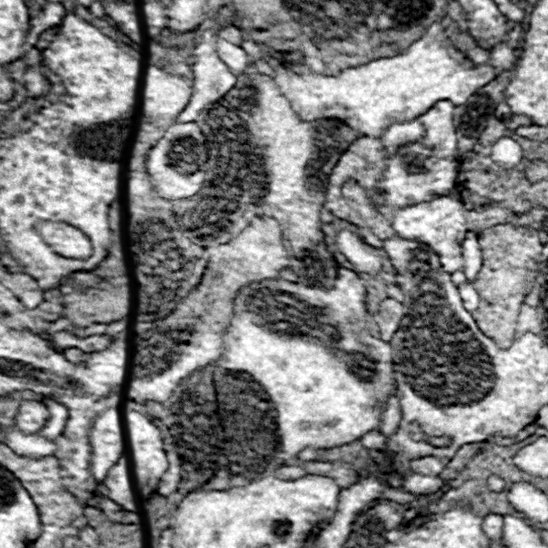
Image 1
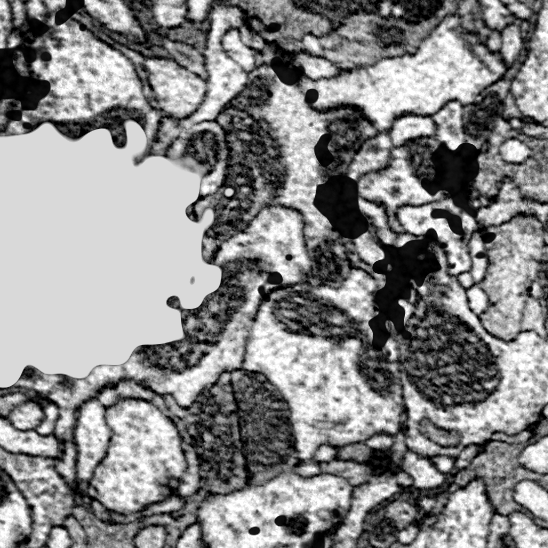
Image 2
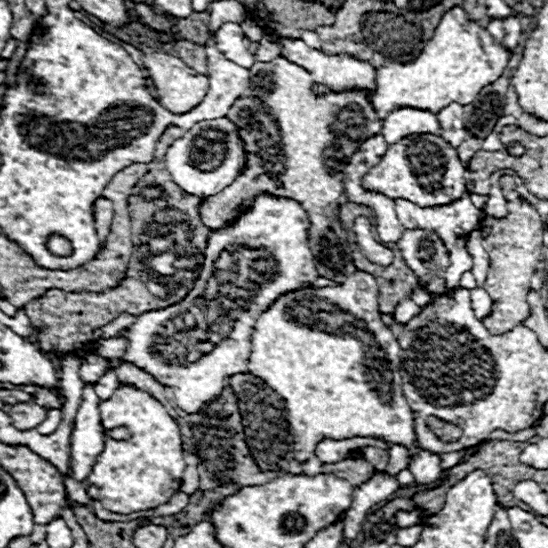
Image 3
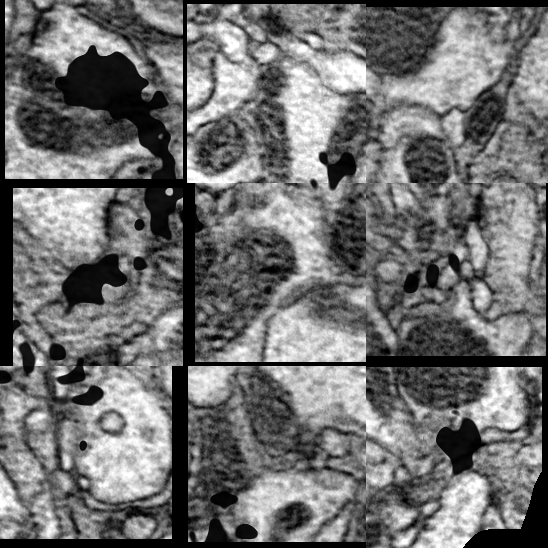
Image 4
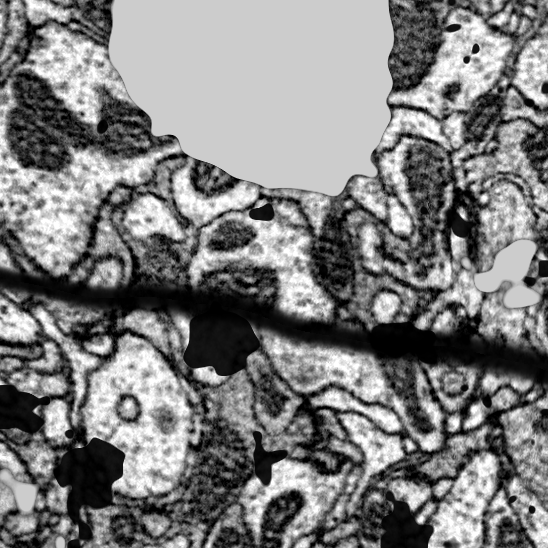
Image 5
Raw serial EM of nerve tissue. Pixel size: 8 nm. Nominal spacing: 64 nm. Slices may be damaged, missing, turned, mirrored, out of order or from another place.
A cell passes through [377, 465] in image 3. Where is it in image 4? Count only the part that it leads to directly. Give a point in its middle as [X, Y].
[369, 452]

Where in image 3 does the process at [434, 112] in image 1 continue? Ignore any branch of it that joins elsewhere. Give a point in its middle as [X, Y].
[452, 127]

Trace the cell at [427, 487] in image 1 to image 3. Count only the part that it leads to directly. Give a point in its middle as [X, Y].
[426, 467]

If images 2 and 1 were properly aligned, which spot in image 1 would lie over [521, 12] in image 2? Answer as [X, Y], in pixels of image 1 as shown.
[513, 12]

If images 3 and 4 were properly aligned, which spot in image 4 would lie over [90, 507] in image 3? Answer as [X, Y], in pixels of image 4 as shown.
[79, 497]

